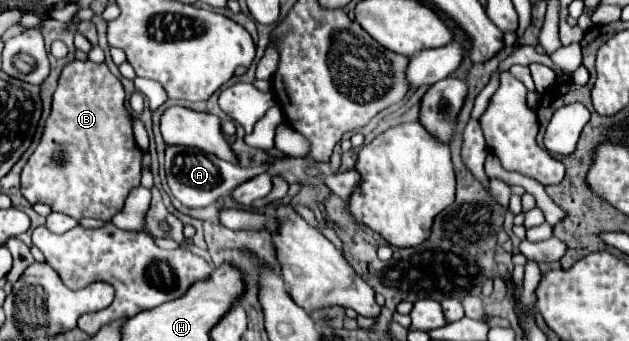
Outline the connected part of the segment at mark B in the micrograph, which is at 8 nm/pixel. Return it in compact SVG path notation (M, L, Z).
M71 61L63 67L57 89L53 93L51 115L47 117L41 141L21 171L21 191L29 203L45 203L57 213L73 219L93 217L111 221L123 209L123 203L133 187L139 187L143 175L143 149L133 135L133 115L125 107L125 91L121 81L109 71L107 63Z

